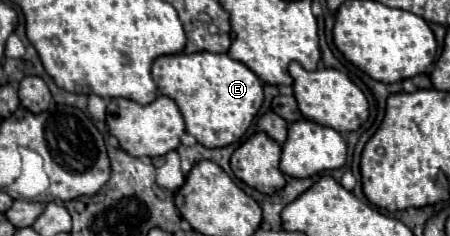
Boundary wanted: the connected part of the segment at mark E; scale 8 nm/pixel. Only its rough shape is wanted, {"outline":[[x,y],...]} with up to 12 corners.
{"outline":[[228,53],[162,55],[152,79],[204,147],[244,137],[260,79]]}

